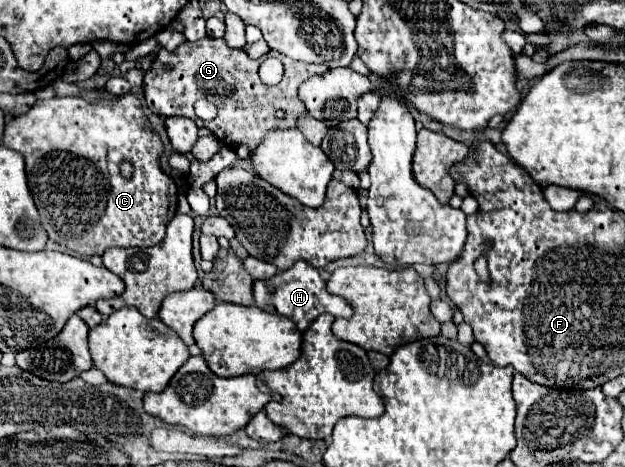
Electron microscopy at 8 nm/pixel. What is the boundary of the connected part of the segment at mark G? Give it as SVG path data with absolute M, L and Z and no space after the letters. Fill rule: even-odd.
M204 37L196 43L184 41L176 51L160 49L152 67L144 75L144 95L146 103L156 115L172 117L182 115L192 119L198 127L206 127L230 149L246 145L252 153L260 141L266 137L266 133L274 129L292 129L296 127L296 119L306 113L304 103L298 97L298 87L302 81L306 81L312 75L326 73L326 65L316 63L302 63L292 61L290 57L268 51L260 59L252 59L244 49L232 49L226 45L224 39ZM266 57L276 57L284 63L284 81L280 81L274 87L268 87L258 77L258 67ZM198 99L208 99L218 107L216 119L204 123L194 113L194 103ZM284 109L288 111L286 119L276 119L276 111Z

